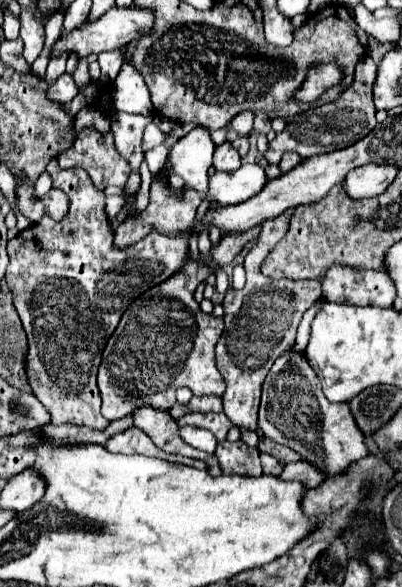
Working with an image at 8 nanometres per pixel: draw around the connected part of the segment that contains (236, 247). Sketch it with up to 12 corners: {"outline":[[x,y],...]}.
{"outline":[[260,226],[246,234],[222,234],[210,256],[224,268],[240,254],[246,242],[258,238]]}

